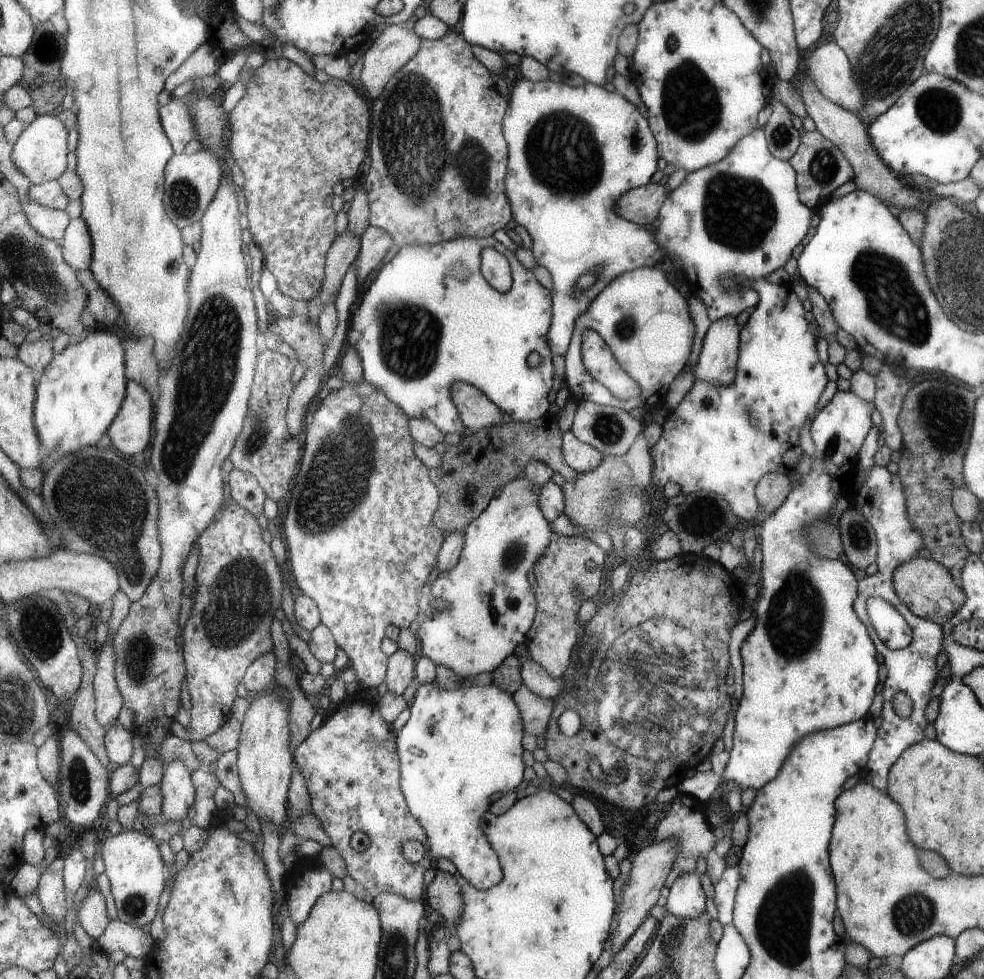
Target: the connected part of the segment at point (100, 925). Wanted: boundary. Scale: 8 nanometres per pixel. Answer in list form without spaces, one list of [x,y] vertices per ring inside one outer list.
[[[92,888],[79,912],[81,926],[93,939],[98,940],[112,921],[107,916],[107,898],[97,888]]]

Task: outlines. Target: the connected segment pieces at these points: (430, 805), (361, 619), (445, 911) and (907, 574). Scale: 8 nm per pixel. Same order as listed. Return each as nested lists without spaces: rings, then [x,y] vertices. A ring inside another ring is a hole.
[[[430,682],[427,684],[417,684],[416,691],[412,696],[412,702],[409,704],[408,709],[410,712],[409,718],[407,718],[407,721],[402,728],[396,731],[398,758],[401,760],[401,789],[410,813],[414,815],[415,820],[425,832],[427,838],[426,847],[418,840],[405,841],[401,847],[401,854],[405,860],[410,863],[418,862],[425,854],[433,861],[436,861],[441,857],[449,859],[454,864],[454,867],[460,872],[460,875],[466,879],[466,882],[470,883],[472,887],[478,891],[490,889],[502,880],[502,867],[499,866],[498,857],[483,834],[481,814],[487,810],[487,806],[489,806],[489,796],[491,796],[493,792],[513,791],[513,788],[523,780],[523,778],[521,778],[521,772],[523,772],[523,760],[521,760],[521,754],[523,754],[524,748],[521,748],[522,740],[521,724],[519,724],[519,706],[515,704],[514,700],[511,700],[511,694],[507,694],[507,691],[504,691],[495,683],[490,683],[487,686],[469,686],[467,688],[449,690],[437,686],[434,682]]]
[[[362,380],[356,385],[343,383],[339,390],[329,392],[325,398],[317,402],[311,402],[311,413],[307,412],[303,424],[300,440],[301,456],[289,492],[281,539],[289,556],[289,566],[291,566],[295,584],[301,589],[303,595],[314,599],[317,603],[319,614],[321,614],[320,623],[331,631],[335,644],[348,656],[348,666],[356,672],[356,681],[367,690],[385,681],[389,658],[380,649],[380,642],[385,638],[385,628],[389,625],[395,625],[400,630],[408,628],[417,614],[417,590],[434,574],[434,564],[437,562],[438,552],[444,541],[444,534],[433,525],[434,510],[438,508],[438,489],[430,481],[429,469],[414,453],[415,442],[410,435],[408,416],[396,404],[393,404],[382,390],[368,382]]]
[[[435,869],[432,881],[427,886],[427,904],[454,926],[462,913],[462,896],[457,881],[448,872]]]
[[[920,555],[913,561],[899,565],[892,575],[892,587],[915,616],[932,620],[938,625],[953,617],[966,602],[966,594],[955,578],[943,565],[927,555]]]

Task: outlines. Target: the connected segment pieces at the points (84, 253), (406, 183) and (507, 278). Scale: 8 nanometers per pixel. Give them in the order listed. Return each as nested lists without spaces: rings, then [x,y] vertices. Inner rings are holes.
[[[79,216],[70,222],[66,237],[61,242],[64,248],[64,258],[77,270],[90,268],[93,258],[93,237],[87,221]]]
[[[447,32],[436,39],[422,39],[418,52],[394,73],[386,82],[382,93],[371,103],[370,146],[367,149],[370,156],[369,169],[362,180],[362,187],[368,202],[368,223],[371,227],[386,230],[392,236],[392,244],[398,247],[413,243],[435,244],[441,241],[450,241],[457,237],[491,237],[493,232],[504,228],[512,219],[510,203],[507,200],[503,177],[507,162],[507,143],[501,134],[501,118],[505,116],[508,108],[505,98],[495,90],[487,68],[483,68],[471,54],[471,46],[457,32]]]
[[[487,247],[481,254],[481,274],[500,293],[506,293],[512,285],[512,276],[507,259],[499,252]]]

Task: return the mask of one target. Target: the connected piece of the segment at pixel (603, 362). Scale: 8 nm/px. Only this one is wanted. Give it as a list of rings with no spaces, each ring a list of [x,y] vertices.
[[[595,332],[581,335],[580,356],[585,369],[594,375],[600,385],[607,386],[620,400],[639,396],[639,387],[613,358],[606,342]]]

